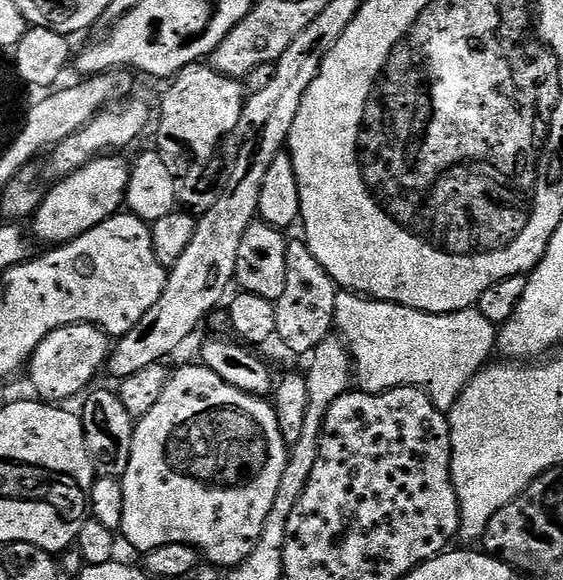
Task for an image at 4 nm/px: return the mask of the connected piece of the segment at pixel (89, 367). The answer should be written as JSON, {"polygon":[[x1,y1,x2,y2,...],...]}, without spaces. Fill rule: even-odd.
{"polygon":[[68,325,51,331,27,362,29,381,37,392,34,394,46,403,69,403,65,401,80,398,94,384,97,372,106,368,110,352,111,338,97,325]]}

